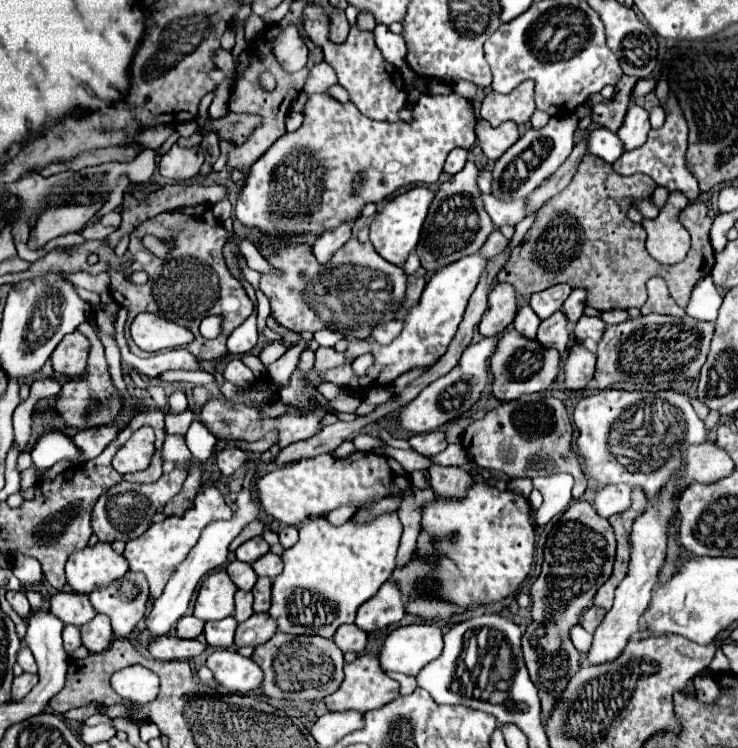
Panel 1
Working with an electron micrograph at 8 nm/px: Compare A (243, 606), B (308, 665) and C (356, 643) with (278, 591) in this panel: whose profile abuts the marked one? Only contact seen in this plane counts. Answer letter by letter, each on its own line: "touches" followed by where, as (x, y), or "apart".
A: apart
B: touches (304, 634)
C: touches (340, 626)

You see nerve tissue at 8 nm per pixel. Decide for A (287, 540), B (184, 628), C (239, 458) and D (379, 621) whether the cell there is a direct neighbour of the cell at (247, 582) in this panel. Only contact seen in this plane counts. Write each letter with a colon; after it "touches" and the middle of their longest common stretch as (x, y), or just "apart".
A: apart
B: apart
C: apart
D: apart

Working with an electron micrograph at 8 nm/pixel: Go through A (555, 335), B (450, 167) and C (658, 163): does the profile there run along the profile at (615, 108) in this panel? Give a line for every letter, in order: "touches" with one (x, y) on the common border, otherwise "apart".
A: apart
B: apart
C: apart

